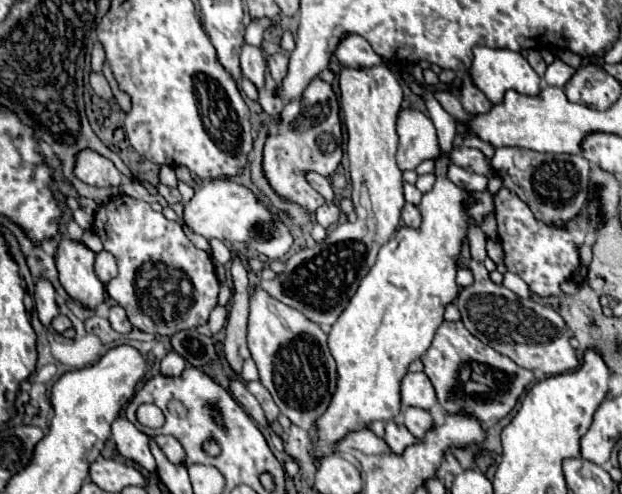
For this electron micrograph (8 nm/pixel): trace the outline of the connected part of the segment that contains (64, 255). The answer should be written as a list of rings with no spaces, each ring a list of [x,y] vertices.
[[[63,238],[57,248],[57,270],[59,280],[69,298],[79,302],[83,308],[95,310],[105,300],[105,286],[99,282],[93,270],[95,252],[85,244]]]

